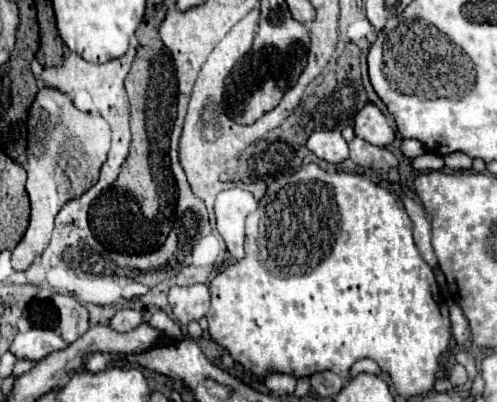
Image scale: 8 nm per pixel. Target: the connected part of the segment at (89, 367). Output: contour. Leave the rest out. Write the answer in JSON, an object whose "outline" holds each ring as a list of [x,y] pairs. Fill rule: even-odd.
{"outline":[[[90,353],[88,357],[86,357],[86,361],[84,361],[84,371],[88,371],[88,373],[100,373],[100,371],[104,371],[106,369],[106,365],[108,365],[108,355],[104,355],[104,353]]]}

